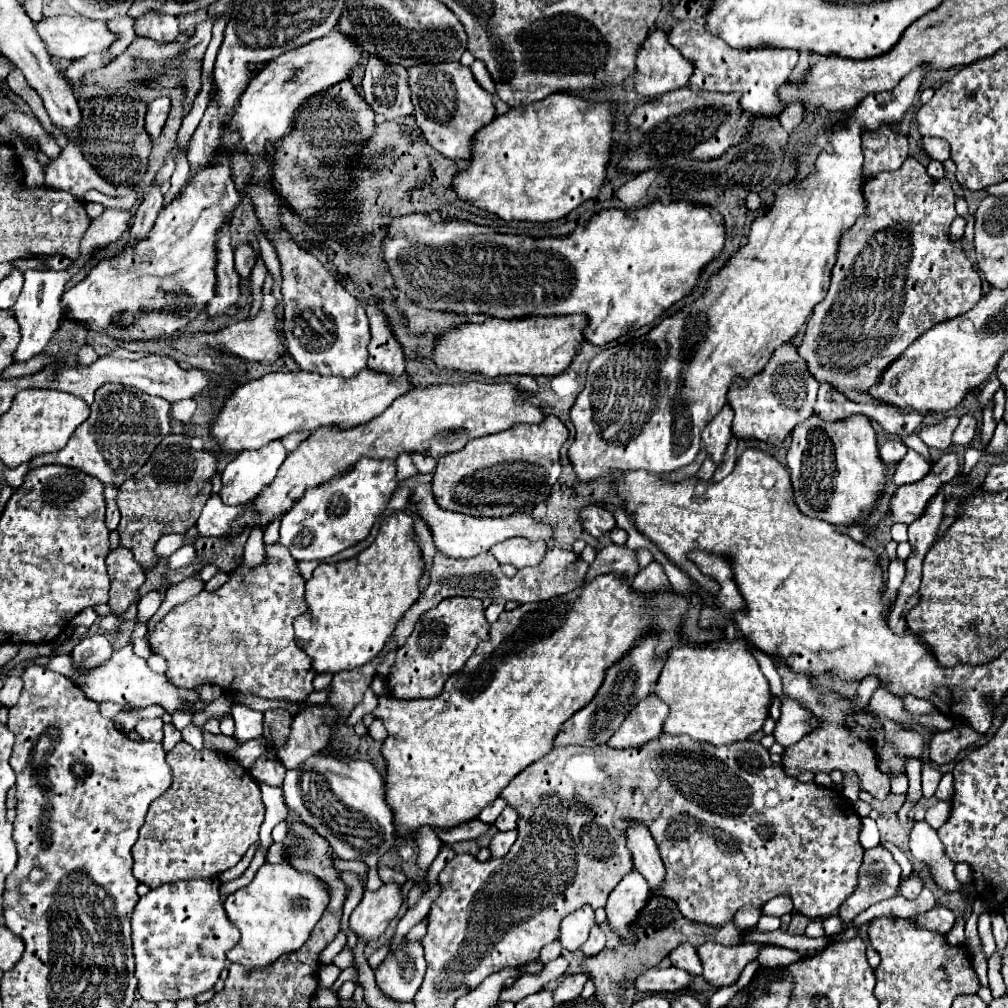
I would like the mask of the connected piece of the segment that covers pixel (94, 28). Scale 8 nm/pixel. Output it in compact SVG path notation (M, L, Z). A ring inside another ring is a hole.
M56 16L36 24L40 38L46 42L54 58L78 60L86 54L106 50L114 40L114 32L106 22L94 22L82 16Z

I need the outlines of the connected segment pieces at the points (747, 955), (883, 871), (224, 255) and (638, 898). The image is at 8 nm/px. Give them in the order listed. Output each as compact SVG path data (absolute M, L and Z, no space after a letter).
M706 942L698 946L700 960L704 966L704 980L712 988L734 986L744 970L744 966L758 958L758 952L764 944L740 944L740 946L722 946L716 942Z
M876 846L864 852L860 868L860 882L854 894L840 908L840 918L850 924L860 912L872 904L892 898L898 892L900 866L884 846Z
M220 230L216 240L216 296L208 304L210 316L224 314L226 308L240 300L238 274L234 270L234 248L228 230Z
M634 870L610 892L606 904L606 920L610 930L626 944L636 944L638 936L632 932L632 924L644 910L650 898L648 882Z

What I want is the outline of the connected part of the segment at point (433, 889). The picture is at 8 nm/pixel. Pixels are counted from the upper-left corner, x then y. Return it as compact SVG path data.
M436 882L434 886L430 886L428 892L424 892L424 896L406 912L406 916L400 918L396 936L394 936L394 940L392 940L392 948L398 948L398 946L402 944L402 940L404 940L404 936L410 932L410 928L412 928L414 924L418 924L418 922L428 914L432 902L440 896L438 892L440 892L440 882Z

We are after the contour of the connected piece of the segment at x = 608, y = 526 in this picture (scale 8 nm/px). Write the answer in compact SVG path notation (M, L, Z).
M590 506L590 508L584 508L584 528L588 528L592 536L600 538L602 534L616 528L616 518L610 510L602 506Z

